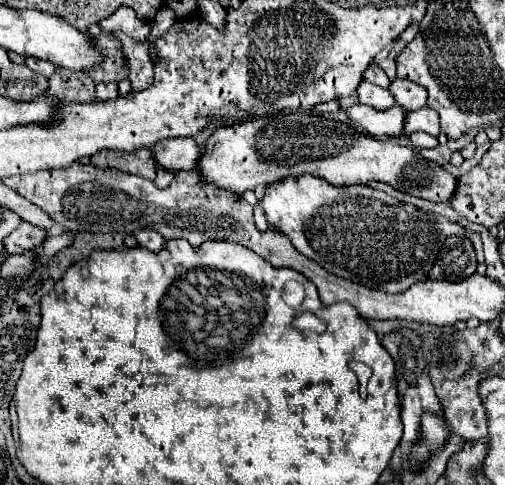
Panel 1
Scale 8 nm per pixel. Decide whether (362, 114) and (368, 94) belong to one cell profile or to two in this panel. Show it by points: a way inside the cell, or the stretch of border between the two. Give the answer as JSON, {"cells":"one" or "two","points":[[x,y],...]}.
{"cells":"two","points":[[360,102],[363,105],[369,105],[369,107],[373,107],[373,109],[378,109],[379,111],[392,110],[392,108],[396,106]]}

